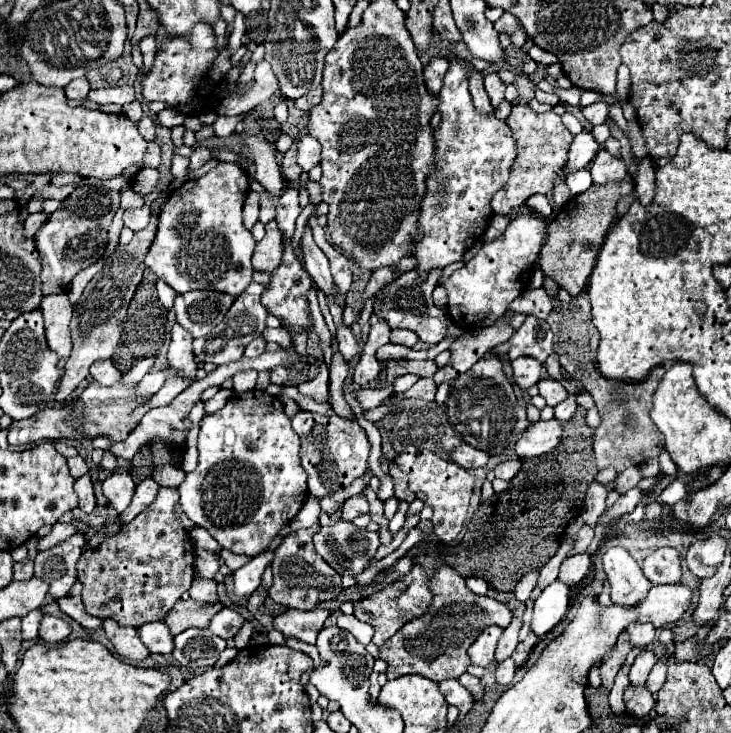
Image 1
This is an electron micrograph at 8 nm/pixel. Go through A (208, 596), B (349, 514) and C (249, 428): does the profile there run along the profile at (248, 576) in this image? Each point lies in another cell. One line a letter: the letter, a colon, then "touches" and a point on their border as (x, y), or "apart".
A: apart
B: apart
C: touches (259, 553)

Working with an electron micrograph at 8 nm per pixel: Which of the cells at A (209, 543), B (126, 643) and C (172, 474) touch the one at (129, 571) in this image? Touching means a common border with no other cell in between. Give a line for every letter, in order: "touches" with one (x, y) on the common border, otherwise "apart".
A: touches (191, 540)
B: touches (119, 623)
C: touches (169, 486)

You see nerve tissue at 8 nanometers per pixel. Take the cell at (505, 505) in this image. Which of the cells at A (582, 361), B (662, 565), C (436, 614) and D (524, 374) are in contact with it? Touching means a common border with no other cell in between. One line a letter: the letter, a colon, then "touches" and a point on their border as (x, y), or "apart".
A: touches (593, 451)
B: apart
C: touches (453, 568)
D: apart

